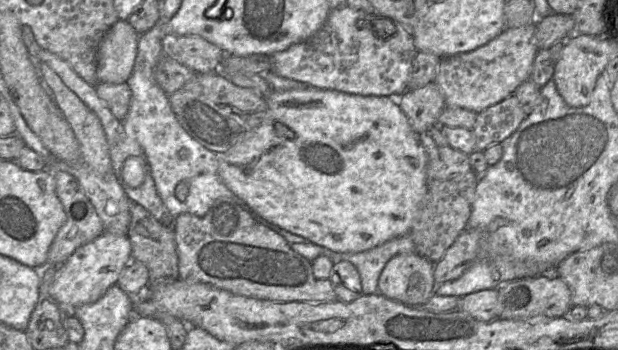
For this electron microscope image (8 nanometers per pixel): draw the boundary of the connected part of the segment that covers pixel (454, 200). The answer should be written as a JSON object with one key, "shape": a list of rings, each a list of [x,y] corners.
{"shape":[[[435,125],[418,136],[427,154],[427,189],[414,214],[410,235],[416,253],[437,263],[468,227],[479,179],[472,169],[469,156],[449,144],[441,125]]]}

